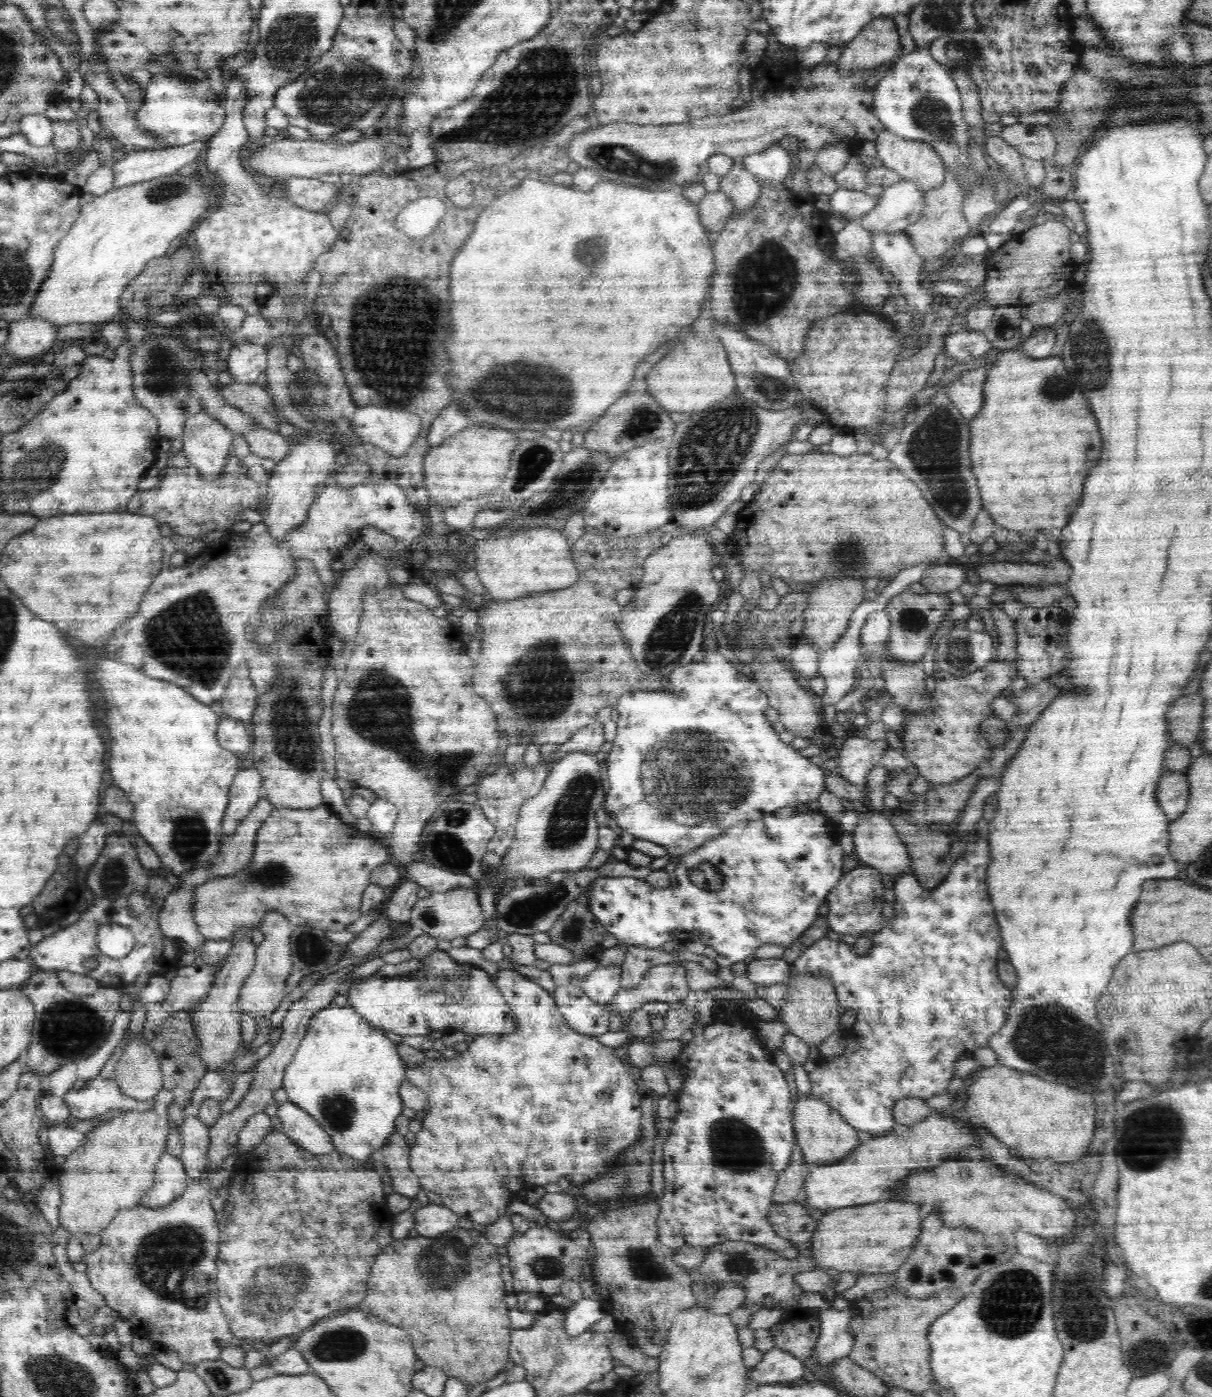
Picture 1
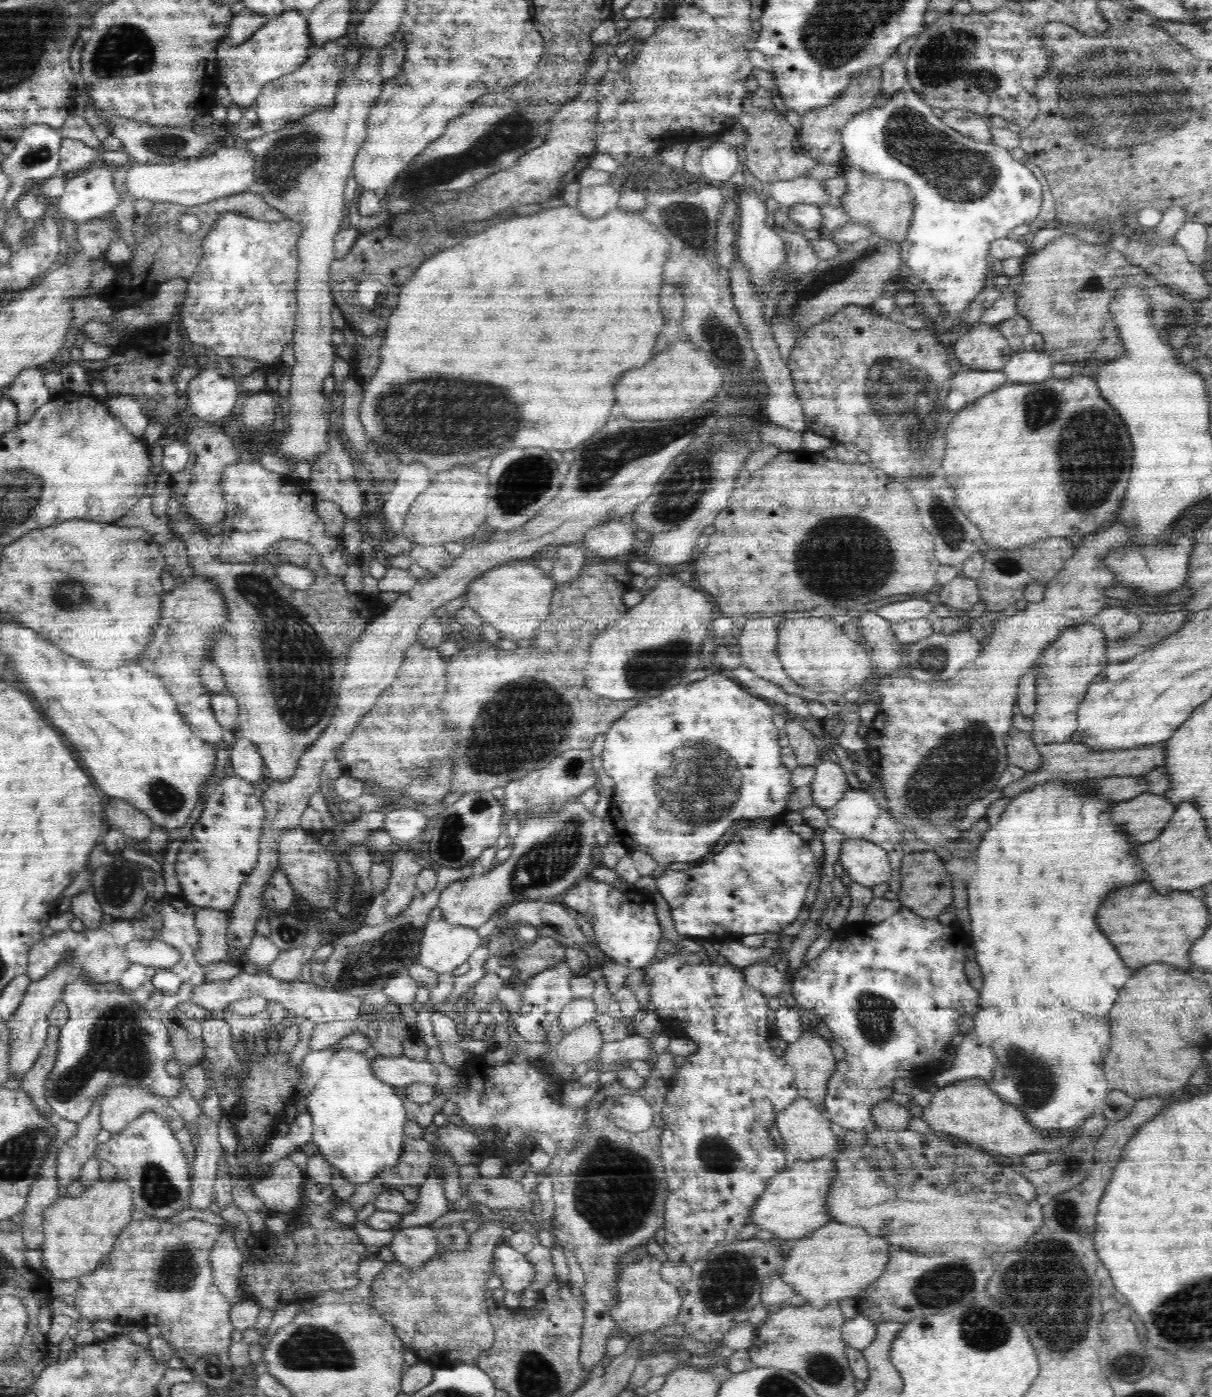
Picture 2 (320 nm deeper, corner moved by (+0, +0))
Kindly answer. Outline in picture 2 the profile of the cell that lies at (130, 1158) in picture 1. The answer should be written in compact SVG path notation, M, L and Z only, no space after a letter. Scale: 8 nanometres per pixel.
M117 1178L113 1183L103 1183L101 1179L91 1187L85 1187L80 1197L60 1197L46 1209L43 1230L44 1242L40 1248L42 1250L42 1262L48 1270L52 1279L70 1280L70 1278L80 1278L96 1270L105 1261L116 1244L116 1239L130 1224L131 1211L135 1206L133 1203L133 1192L128 1186L127 1180Z

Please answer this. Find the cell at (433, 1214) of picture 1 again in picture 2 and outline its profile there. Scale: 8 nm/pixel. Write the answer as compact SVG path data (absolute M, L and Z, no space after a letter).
M416 1226L395 1234L390 1250L394 1261L404 1268L418 1270L437 1253L436 1232L430 1226Z

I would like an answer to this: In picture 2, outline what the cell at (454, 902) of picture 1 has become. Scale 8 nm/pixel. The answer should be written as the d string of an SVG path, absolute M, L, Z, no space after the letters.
M440 918L440 920L428 919L422 932L421 948L417 962L426 968L430 968L430 970L438 975L452 973L470 959L476 948L484 944L486 944L486 941L478 937L476 928L456 926L443 918Z

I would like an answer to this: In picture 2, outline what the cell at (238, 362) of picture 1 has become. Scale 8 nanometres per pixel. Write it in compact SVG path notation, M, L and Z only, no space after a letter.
M206 368L194 376L189 382L186 396L192 414L213 424L220 424L234 415L243 397L234 379L222 377L216 368Z

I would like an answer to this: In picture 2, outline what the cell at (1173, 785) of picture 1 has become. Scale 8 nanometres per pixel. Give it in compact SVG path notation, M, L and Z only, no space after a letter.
M1142 793L1136 798L1118 802L1112 807L1112 824L1127 832L1129 840L1136 846L1154 840L1176 810L1162 794Z

